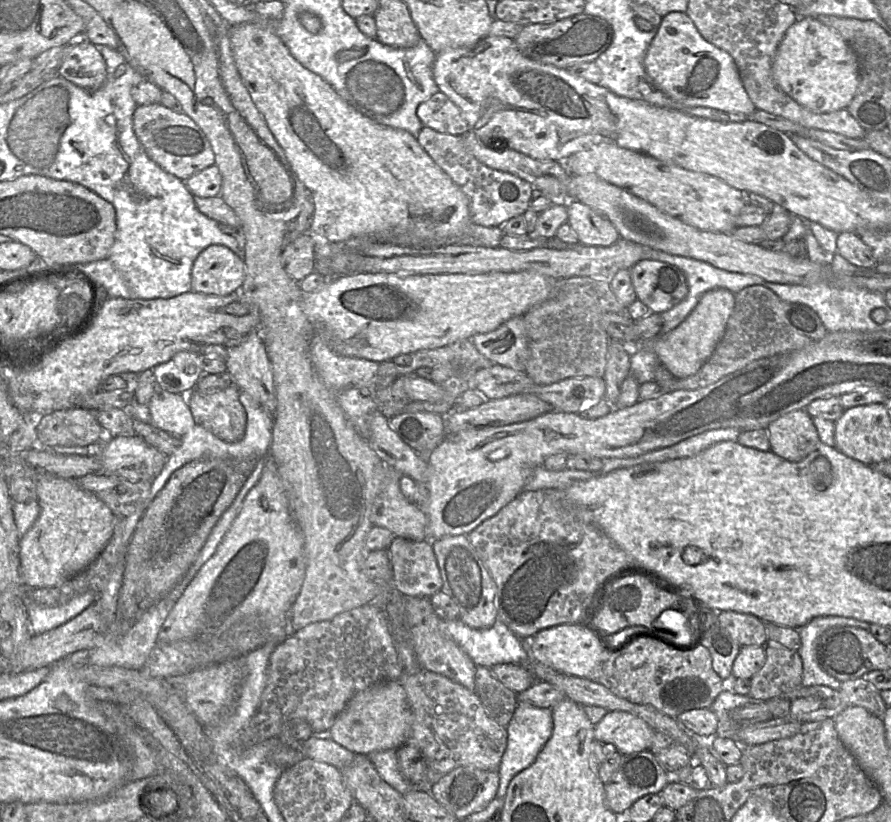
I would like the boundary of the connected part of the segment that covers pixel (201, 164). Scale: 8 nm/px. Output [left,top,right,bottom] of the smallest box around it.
[133,103,215,182]

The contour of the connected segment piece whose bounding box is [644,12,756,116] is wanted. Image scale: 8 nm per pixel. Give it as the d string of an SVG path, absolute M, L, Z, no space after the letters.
M671 12L662 17L645 54L644 67L658 90L685 107L709 107L747 116L756 110L733 58L706 41L685 12Z

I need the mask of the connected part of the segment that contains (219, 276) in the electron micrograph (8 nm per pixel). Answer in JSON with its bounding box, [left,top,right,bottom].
[192,245,245,296]

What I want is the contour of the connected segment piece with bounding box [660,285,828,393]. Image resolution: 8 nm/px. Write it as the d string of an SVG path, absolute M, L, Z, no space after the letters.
M762 285L749 286L749 287L742 289L740 292L734 294L734 296L735 296L735 305L734 305L733 312L731 313L731 315L727 321L726 329L723 334L723 337L719 341L718 345L716 346L716 348L715 348L714 352L712 353L712 355L710 356L710 358L702 365L702 367L694 375L691 375L691 376L684 378L684 379L676 379L675 378L675 379L673 379L672 382L669 382L669 391L665 391L665 387L663 385L660 385L662 393L672 392L672 391L676 391L676 390L695 390L698 388L703 388L703 387L709 386L711 384L716 383L717 381L719 381L723 377L744 368L746 365L748 365L752 361L755 361L755 360L758 360L761 358L765 358L765 357L770 357L770 356L777 355L777 354L783 354L783 353L787 353L787 352L799 350L799 349L801 349L801 348L803 348L813 342L821 340L828 333L827 329L823 326L819 316L811 308L809 308L808 306L805 306L803 304L787 303L787 302L783 301L782 299L780 299L773 291L771 291L769 288L767 288L765 286L762 286Z

